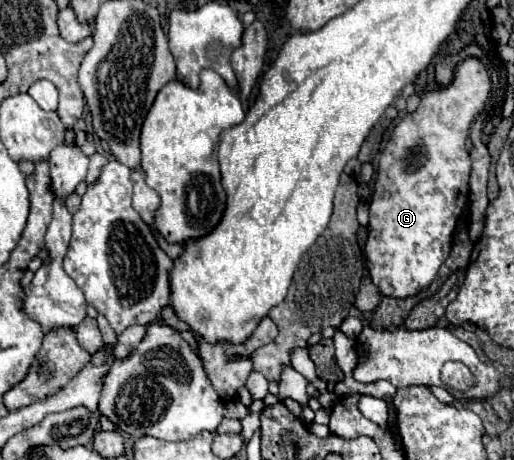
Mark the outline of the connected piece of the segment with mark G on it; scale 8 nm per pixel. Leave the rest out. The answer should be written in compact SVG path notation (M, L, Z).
M467 58L455 68L455 78L449 86L421 96L421 104L413 114L405 114L395 126L385 150L379 158L375 192L371 198L369 238L365 244L367 268L373 284L383 296L407 298L417 296L437 276L445 256L451 252L451 240L457 220L467 208L469 200L469 172L471 160L467 152L469 126L483 110L483 64L477 58Z

